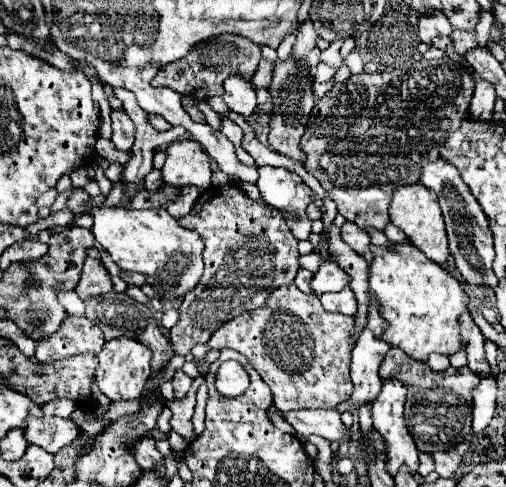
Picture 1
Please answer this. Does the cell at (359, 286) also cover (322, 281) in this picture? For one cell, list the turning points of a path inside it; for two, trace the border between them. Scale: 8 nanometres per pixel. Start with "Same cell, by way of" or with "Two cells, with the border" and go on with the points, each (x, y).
Two cells, with the border (330, 259), (351, 275), (351, 283), (348, 287)

